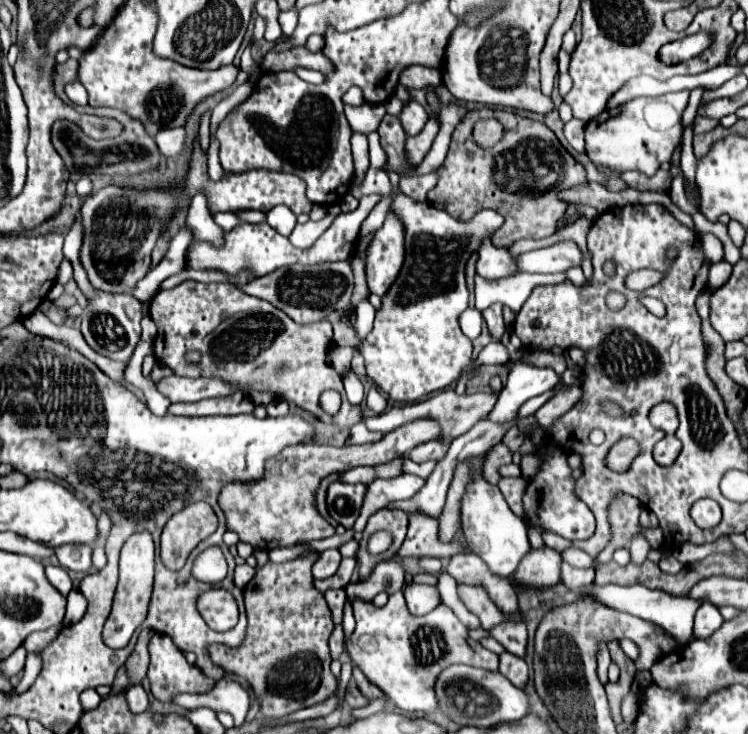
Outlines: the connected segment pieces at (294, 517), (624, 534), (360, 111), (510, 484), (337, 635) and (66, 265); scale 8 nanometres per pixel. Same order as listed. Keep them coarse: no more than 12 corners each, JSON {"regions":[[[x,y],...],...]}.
{"regions":[[[420,419],[354,447],[304,443],[230,483],[226,529],[264,551],[330,537],[320,479],[440,439]],[[624,493],[610,505],[612,543],[596,565],[628,547],[638,531],[642,503]],[[382,103],[346,105],[346,119],[356,133],[372,133],[386,115]],[[502,477],[498,489],[518,517],[526,481],[522,477]],[[336,625],[330,637],[330,655],[340,659],[344,651],[344,633]],[[64,258],[56,282],[65,285],[73,277],[72,265]]]}

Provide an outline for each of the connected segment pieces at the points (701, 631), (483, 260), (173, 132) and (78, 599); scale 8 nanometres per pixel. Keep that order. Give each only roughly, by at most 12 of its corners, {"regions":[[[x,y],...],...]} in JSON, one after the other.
{"regions":[[[702,603],[694,621],[696,639],[710,637],[724,623],[720,611]],[[486,239],[476,273],[482,279],[520,273],[518,255]],[[168,127],[156,133],[156,145],[166,157],[184,151],[185,131]],[[80,591],[68,593],[64,625],[78,623],[86,613],[86,599]]]}

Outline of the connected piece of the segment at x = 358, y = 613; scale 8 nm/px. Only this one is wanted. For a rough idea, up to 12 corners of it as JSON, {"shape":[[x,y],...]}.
{"shape":[[356,601],[350,659],[402,711],[434,713],[444,667],[498,671],[444,603]]}

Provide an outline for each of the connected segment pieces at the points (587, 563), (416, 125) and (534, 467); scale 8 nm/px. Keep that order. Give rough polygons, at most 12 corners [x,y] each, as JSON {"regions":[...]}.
{"regions":[[[576,547],[564,551],[562,559],[572,567],[592,567],[592,557]],[[410,101],[400,121],[410,137],[418,135],[428,121],[420,103]],[[536,455],[522,457],[522,477],[528,481],[536,475]]]}

